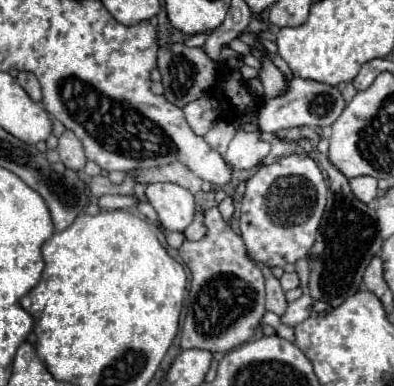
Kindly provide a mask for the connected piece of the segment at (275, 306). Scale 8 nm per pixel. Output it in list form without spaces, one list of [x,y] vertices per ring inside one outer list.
[[[258,263],[258,267],[262,269],[264,277],[266,277],[266,309],[276,313],[276,315],[284,315],[286,311],[286,299],[284,299],[284,291],[280,287],[280,281],[272,275],[272,269]]]

